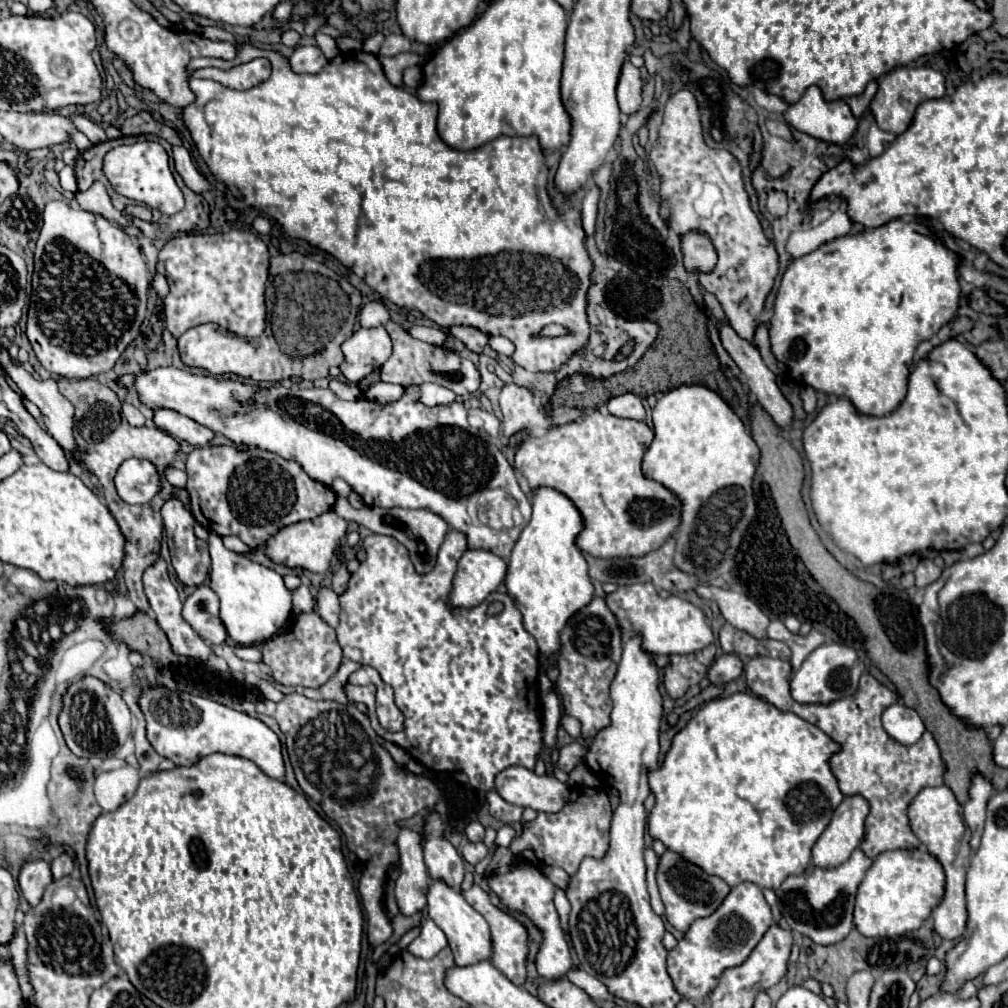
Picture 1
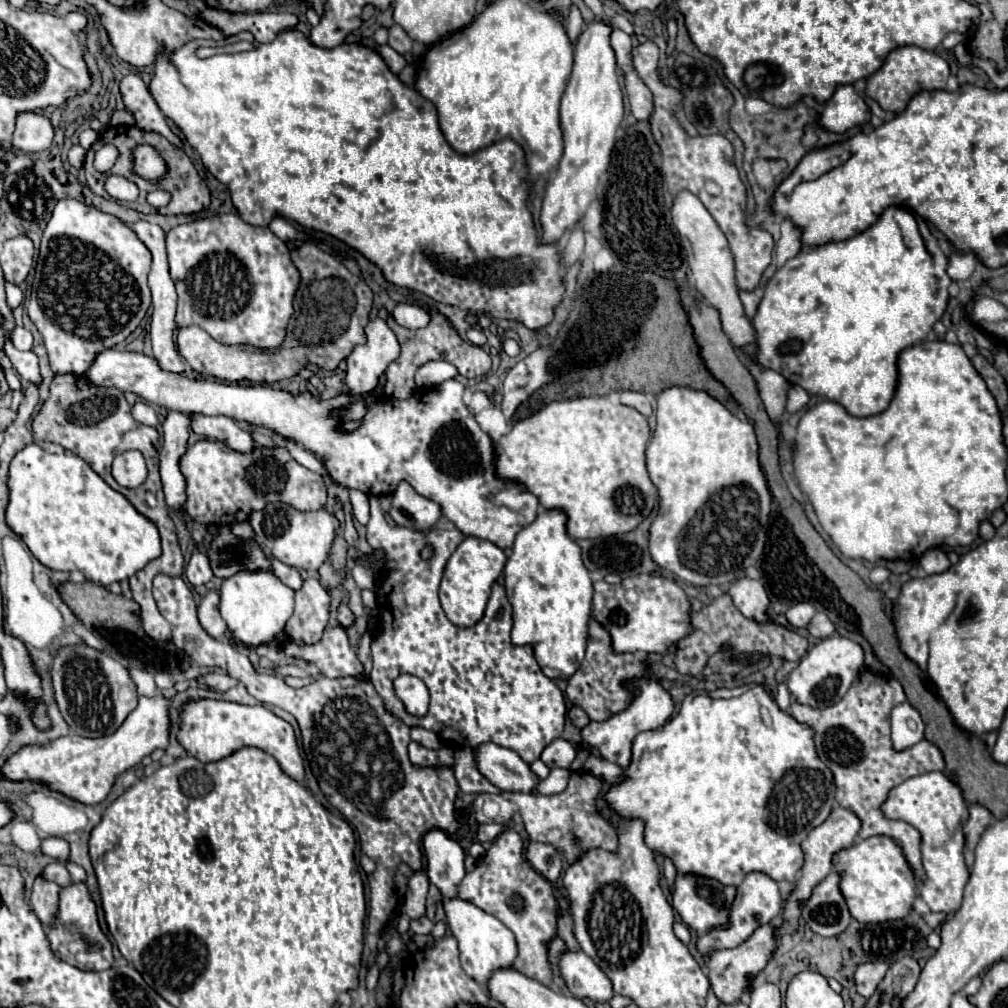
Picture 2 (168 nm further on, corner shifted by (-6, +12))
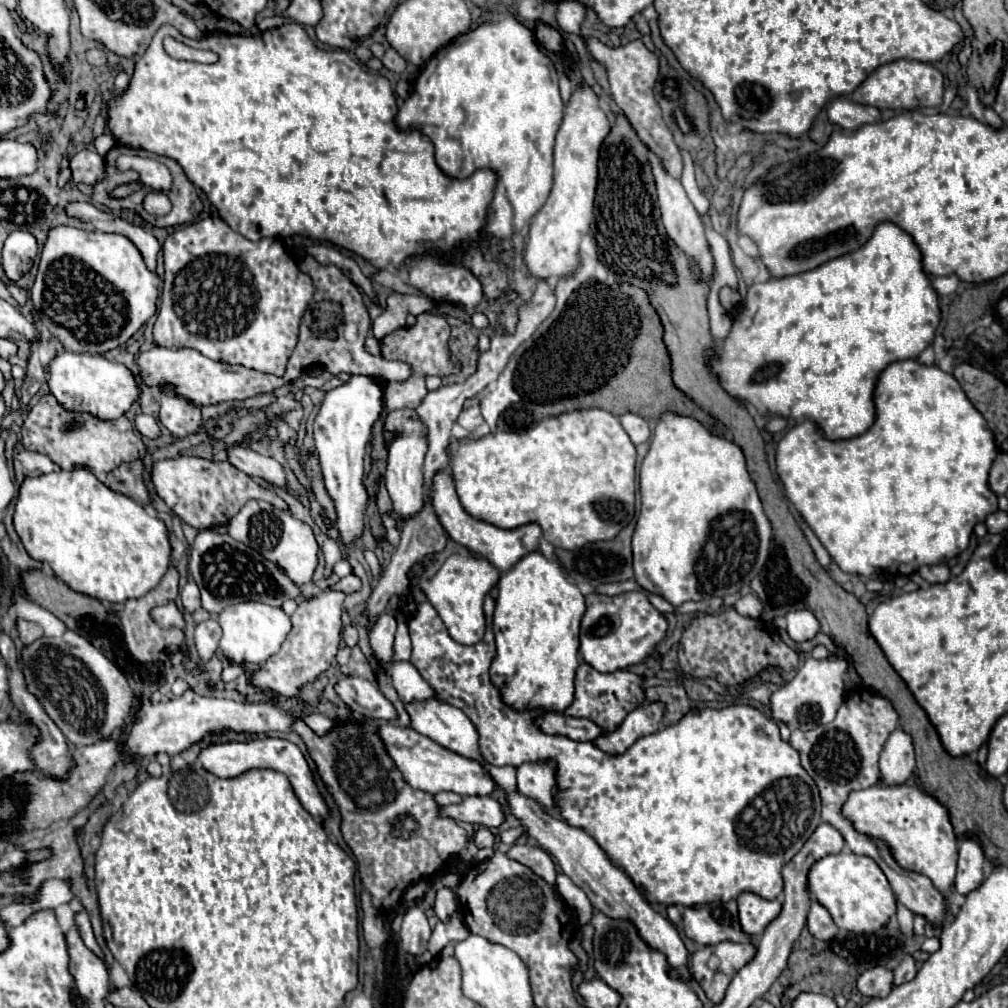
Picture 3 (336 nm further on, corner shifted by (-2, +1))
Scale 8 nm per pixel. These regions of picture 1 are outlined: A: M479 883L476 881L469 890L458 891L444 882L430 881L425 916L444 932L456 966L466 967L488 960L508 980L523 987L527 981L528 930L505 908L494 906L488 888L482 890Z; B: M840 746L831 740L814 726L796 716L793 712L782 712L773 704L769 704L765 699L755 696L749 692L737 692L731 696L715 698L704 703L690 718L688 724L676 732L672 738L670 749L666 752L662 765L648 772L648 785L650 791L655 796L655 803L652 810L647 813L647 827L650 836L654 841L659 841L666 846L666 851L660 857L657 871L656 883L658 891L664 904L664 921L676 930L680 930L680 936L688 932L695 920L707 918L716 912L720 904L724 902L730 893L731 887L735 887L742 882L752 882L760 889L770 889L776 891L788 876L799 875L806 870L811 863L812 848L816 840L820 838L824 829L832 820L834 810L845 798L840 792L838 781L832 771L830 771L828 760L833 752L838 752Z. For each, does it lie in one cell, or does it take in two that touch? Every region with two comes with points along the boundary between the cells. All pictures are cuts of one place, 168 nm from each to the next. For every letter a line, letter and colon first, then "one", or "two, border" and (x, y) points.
A: two, border (461, 891), (461, 895), (483, 917), (489, 927), (491, 935), (491, 960)
B: two, border (666, 849), (675, 851), (708, 874), (716, 875), (730, 887)

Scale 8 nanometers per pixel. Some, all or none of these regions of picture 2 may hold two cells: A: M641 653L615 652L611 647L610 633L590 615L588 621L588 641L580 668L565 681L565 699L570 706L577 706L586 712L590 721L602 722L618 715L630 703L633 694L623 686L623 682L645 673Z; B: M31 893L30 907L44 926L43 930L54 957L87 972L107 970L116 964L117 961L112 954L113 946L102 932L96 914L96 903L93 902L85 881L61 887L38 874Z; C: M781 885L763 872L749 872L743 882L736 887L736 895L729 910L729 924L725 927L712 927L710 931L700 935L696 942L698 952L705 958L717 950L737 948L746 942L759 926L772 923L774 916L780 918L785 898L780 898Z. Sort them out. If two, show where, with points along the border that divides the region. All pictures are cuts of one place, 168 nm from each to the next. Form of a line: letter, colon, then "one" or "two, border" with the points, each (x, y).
A: one
B: two, border (61, 887), (58, 893), (58, 903), (53, 921), (50, 925), (44, 926)
C: one

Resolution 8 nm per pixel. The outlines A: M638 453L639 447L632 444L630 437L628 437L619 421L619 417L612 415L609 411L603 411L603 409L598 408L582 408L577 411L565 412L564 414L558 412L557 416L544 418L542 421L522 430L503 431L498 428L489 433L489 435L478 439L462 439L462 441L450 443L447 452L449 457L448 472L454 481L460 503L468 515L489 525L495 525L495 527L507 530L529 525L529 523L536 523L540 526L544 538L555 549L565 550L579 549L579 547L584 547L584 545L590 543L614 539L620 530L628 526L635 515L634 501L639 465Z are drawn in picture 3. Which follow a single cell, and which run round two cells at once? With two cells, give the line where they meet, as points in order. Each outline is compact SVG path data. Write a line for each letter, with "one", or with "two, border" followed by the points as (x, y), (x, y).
A: one

